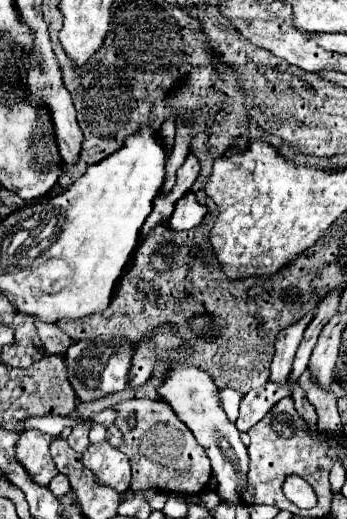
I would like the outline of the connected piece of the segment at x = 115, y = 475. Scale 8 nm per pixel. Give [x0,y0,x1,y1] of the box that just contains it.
[83,442,131,494]

